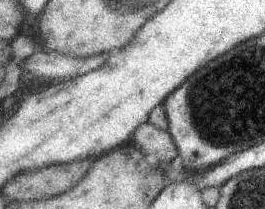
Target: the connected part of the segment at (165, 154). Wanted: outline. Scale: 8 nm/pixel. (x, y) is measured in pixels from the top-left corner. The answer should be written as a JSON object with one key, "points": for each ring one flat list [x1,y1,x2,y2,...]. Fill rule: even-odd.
{"points":[[146,122,134,132,131,142,155,162,172,162,179,154,178,145,168,130]]}

